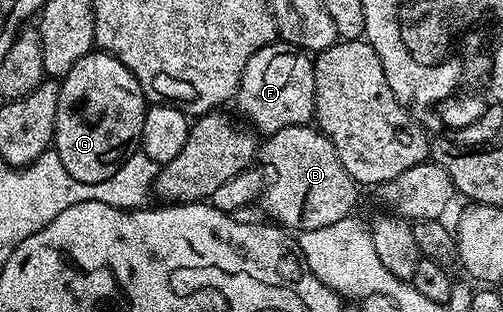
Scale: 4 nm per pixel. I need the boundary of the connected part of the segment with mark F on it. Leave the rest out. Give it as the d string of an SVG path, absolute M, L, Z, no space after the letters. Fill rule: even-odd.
M272 42L249 58L234 103L256 133L270 134L285 126L311 124L315 114L315 65L304 49Z

